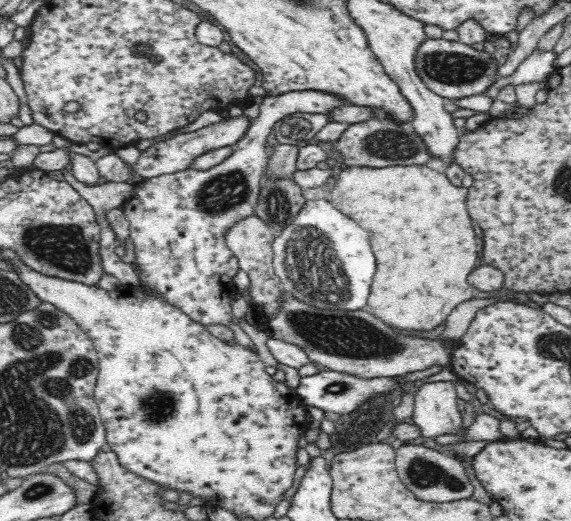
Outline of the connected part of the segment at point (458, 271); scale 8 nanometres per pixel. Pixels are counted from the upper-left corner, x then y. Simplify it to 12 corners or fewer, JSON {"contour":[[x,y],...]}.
{"contour":[[424,164],[341,171],[370,233],[366,311],[432,331],[478,291],[468,188]]}

